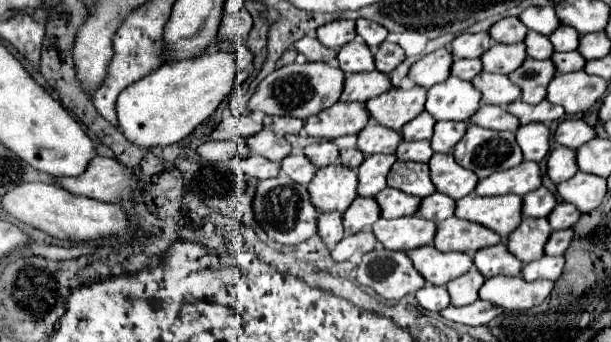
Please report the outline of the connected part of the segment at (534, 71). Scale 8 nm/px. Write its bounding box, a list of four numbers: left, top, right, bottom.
[508,57,556,105]

